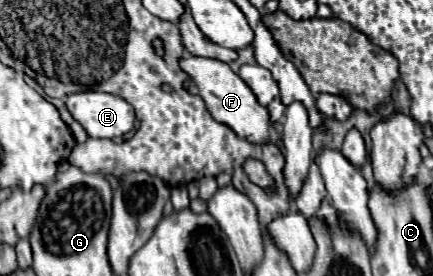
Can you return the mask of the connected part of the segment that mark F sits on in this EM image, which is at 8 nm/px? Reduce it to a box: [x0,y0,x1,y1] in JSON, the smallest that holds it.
[181,57,271,145]

